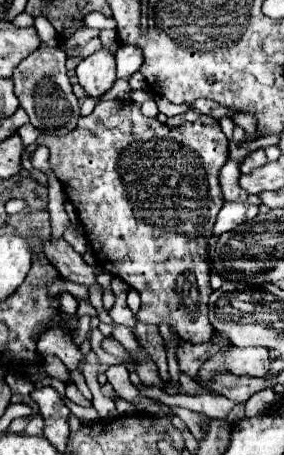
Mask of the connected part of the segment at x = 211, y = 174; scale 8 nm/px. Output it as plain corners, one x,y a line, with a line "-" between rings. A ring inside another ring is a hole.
98,101
94,111
90,115
86,115
86,117
80,117
78,127
74,131
70,131
68,135
64,135
64,137
48,137
48,135
40,133
36,141
38,141
38,145
44,145
44,147
50,149
50,169
58,177
58,181
62,183
66,199
72,201
72,205
74,205
74,209
78,213
78,219
84,225
84,233
86,233
86,239
88,239
88,243
92,247
96,263
140,293
142,307
138,311
138,319
142,323
152,323
152,325
168,323
172,329
176,329
176,333
178,333
178,337
182,341
210,343
212,337
214,337
214,329
210,327
210,323
206,319
208,297
212,293
210,281
208,281
210,279
210,261
206,259
206,251
208,251
210,237
214,235
212,229
214,229
214,223
216,223
216,215
224,205
218,173
220,173
222,165
228,161
228,139
222,133
218,121
214,117
200,115
194,123
184,123
184,125
180,125
176,129
170,129
168,125
160,123
158,119
146,119
140,113
140,107
136,103
132,103
132,101

